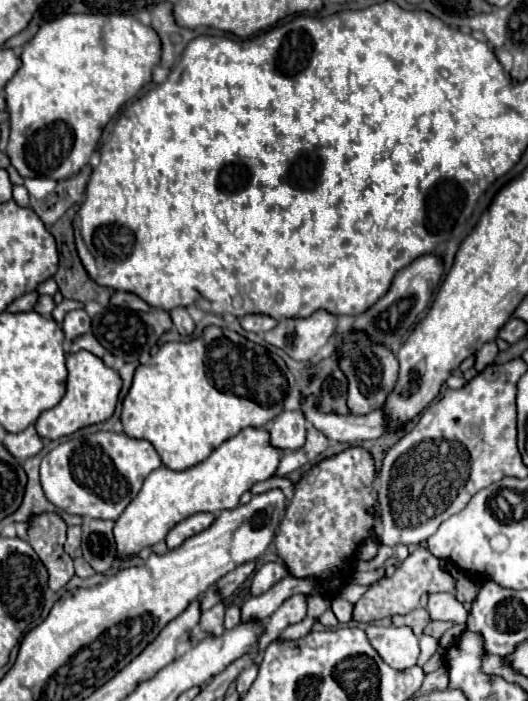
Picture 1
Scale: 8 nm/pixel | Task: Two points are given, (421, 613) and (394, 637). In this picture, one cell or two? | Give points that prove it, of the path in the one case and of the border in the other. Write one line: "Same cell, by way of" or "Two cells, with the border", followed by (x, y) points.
Two cells, with the border (390, 623), (398, 627), (408, 626), (413, 631), (413, 634), (419, 637)

